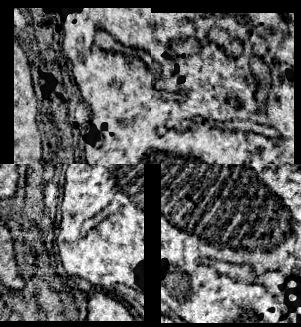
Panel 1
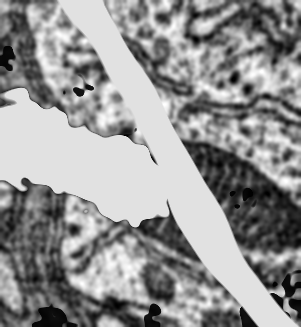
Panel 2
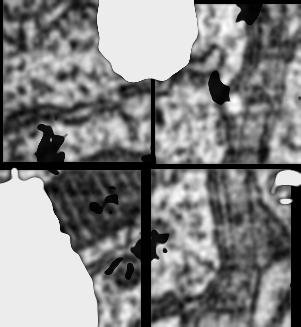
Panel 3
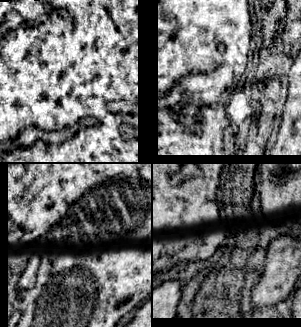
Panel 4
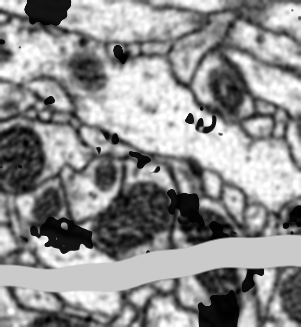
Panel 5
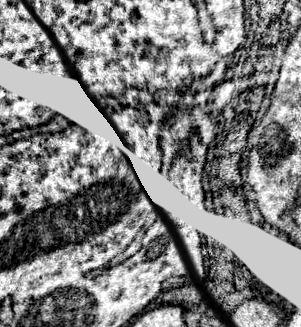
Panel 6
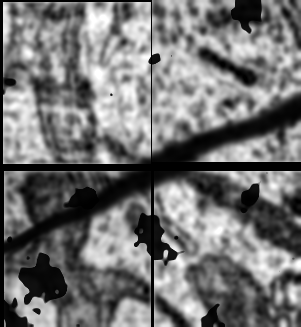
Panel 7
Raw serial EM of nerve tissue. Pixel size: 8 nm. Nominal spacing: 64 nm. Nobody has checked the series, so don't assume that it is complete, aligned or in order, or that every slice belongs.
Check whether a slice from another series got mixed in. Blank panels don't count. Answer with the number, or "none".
5

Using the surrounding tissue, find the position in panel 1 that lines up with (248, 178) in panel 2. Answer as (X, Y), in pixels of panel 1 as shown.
(246, 181)

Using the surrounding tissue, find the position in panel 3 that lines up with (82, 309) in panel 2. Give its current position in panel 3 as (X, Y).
(200, 309)

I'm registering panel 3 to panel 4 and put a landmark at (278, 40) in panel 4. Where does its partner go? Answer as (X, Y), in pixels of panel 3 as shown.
(274, 40)

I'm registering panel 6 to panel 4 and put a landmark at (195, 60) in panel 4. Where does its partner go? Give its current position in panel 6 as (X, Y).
(183, 55)

